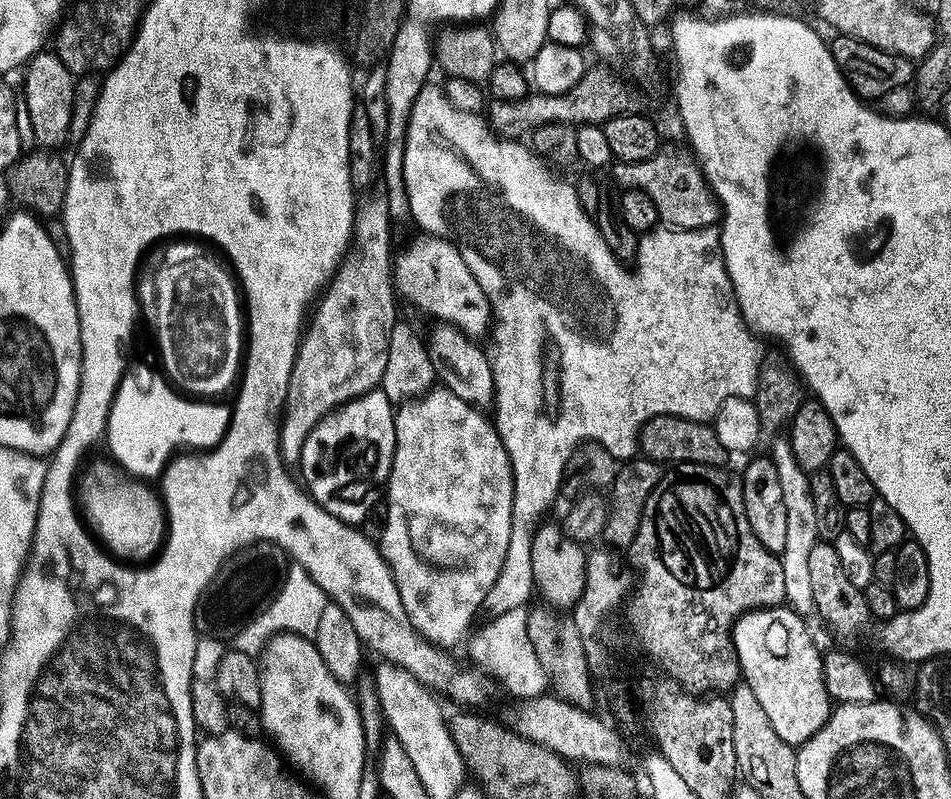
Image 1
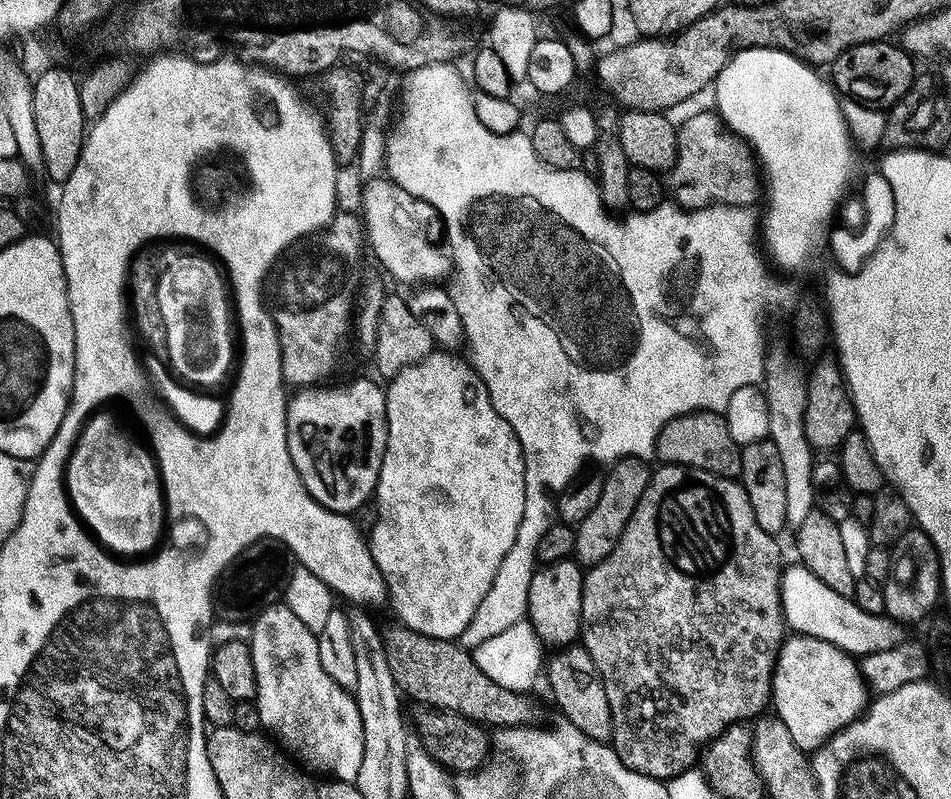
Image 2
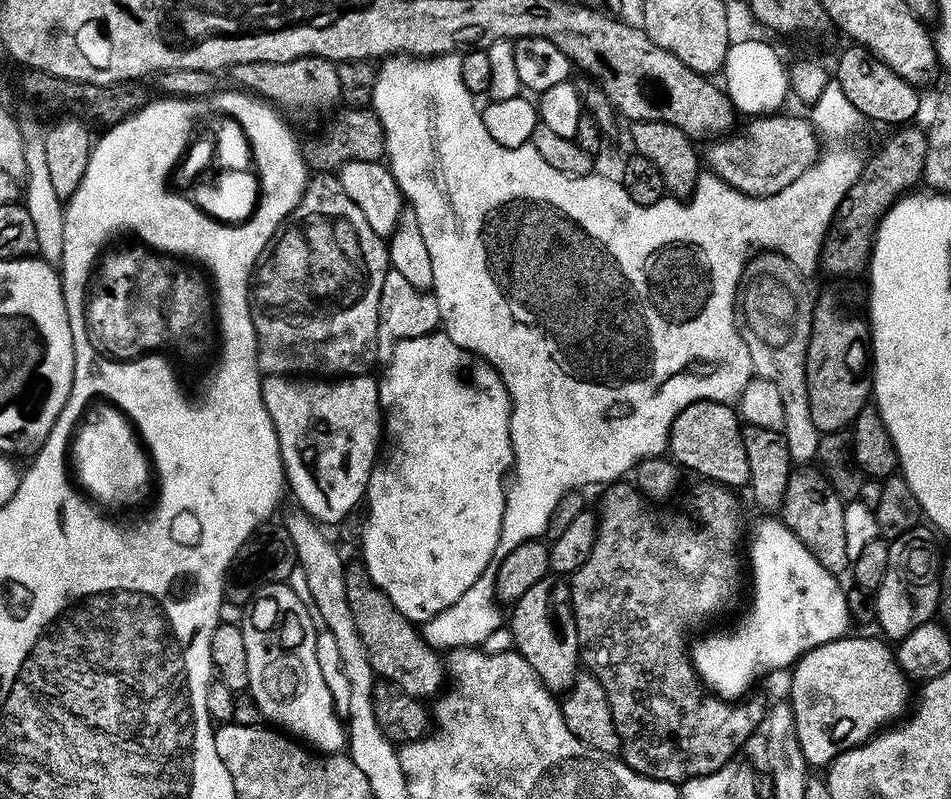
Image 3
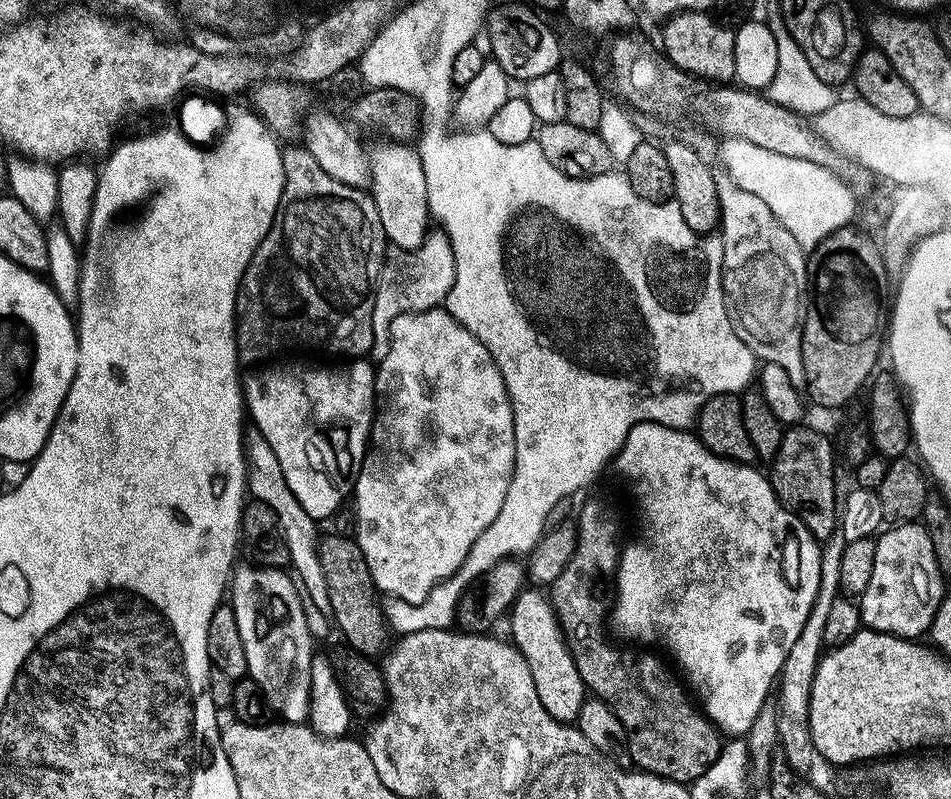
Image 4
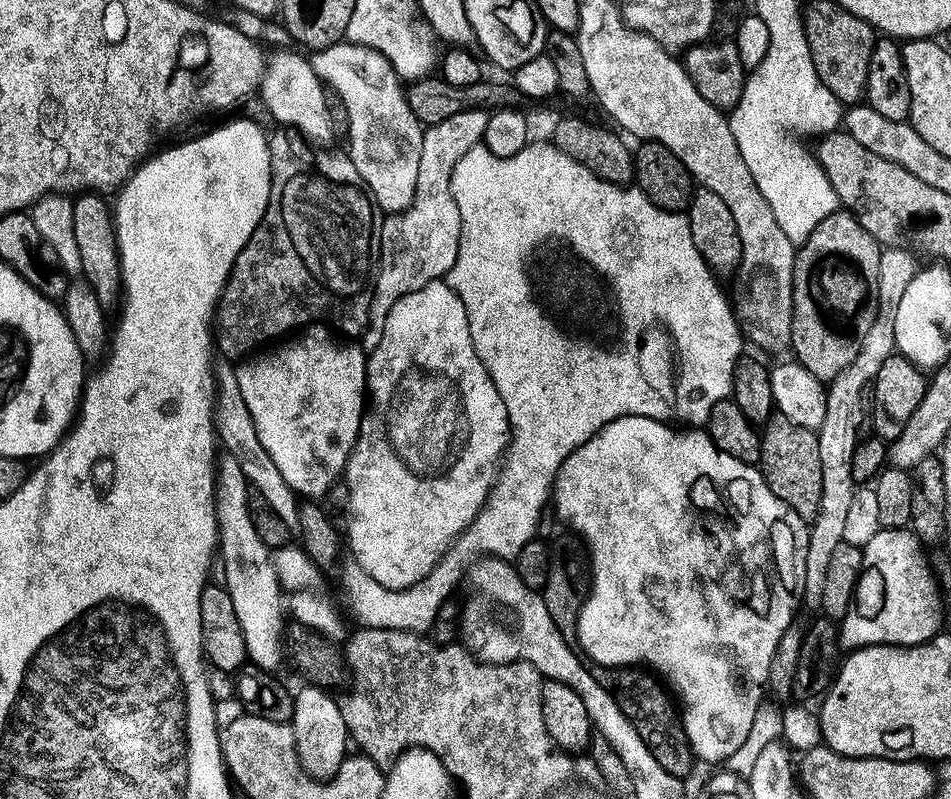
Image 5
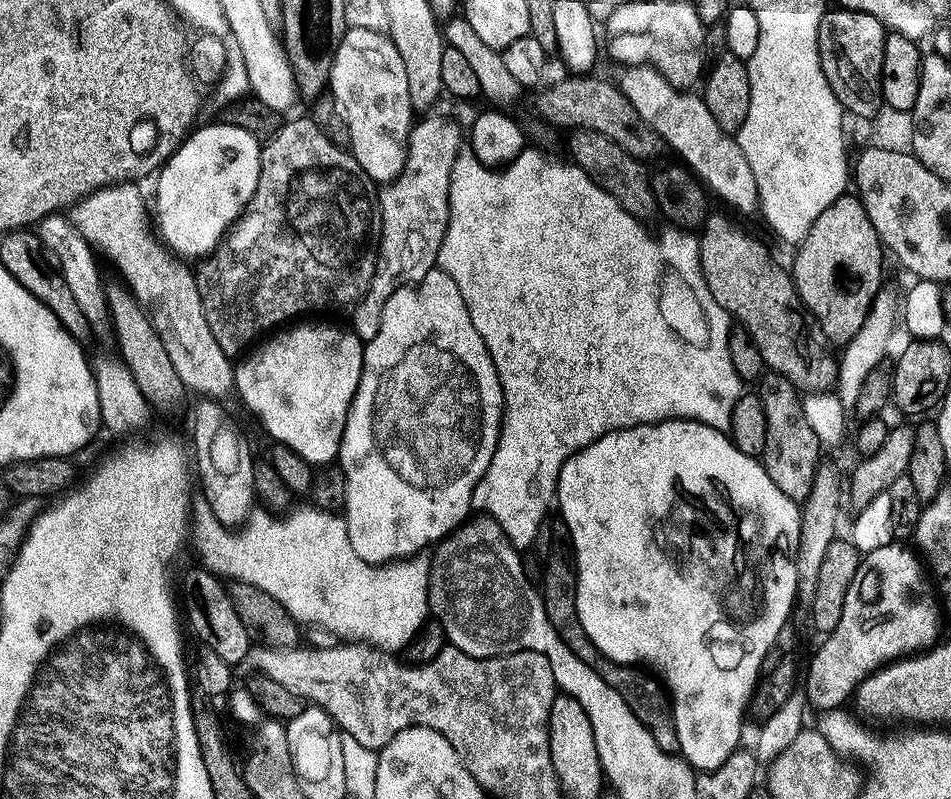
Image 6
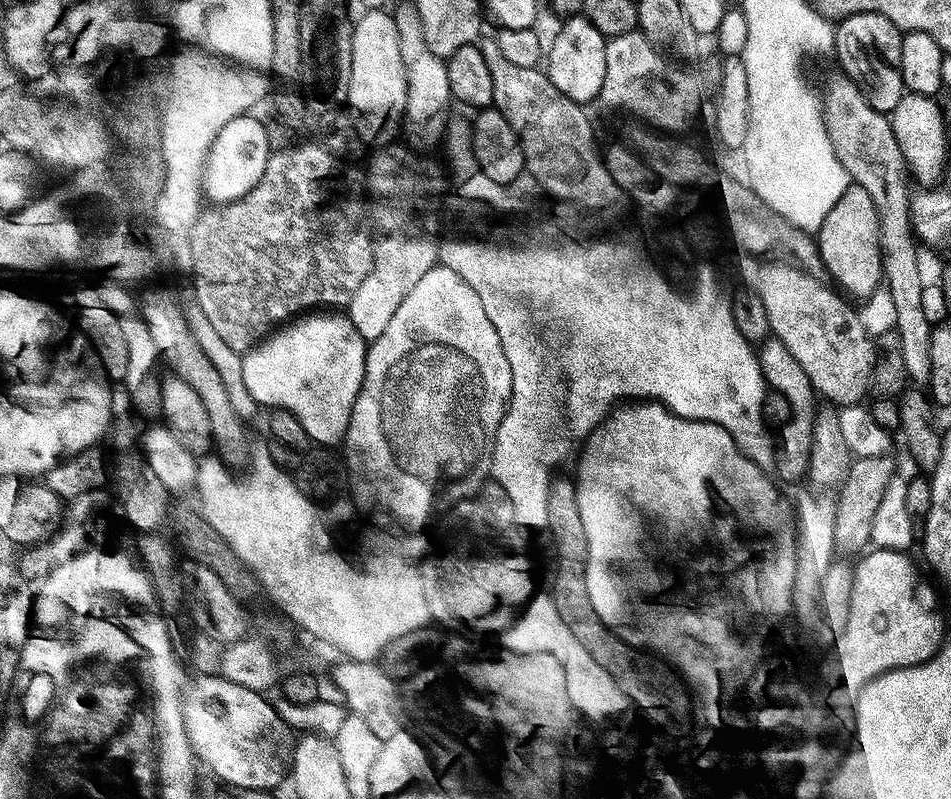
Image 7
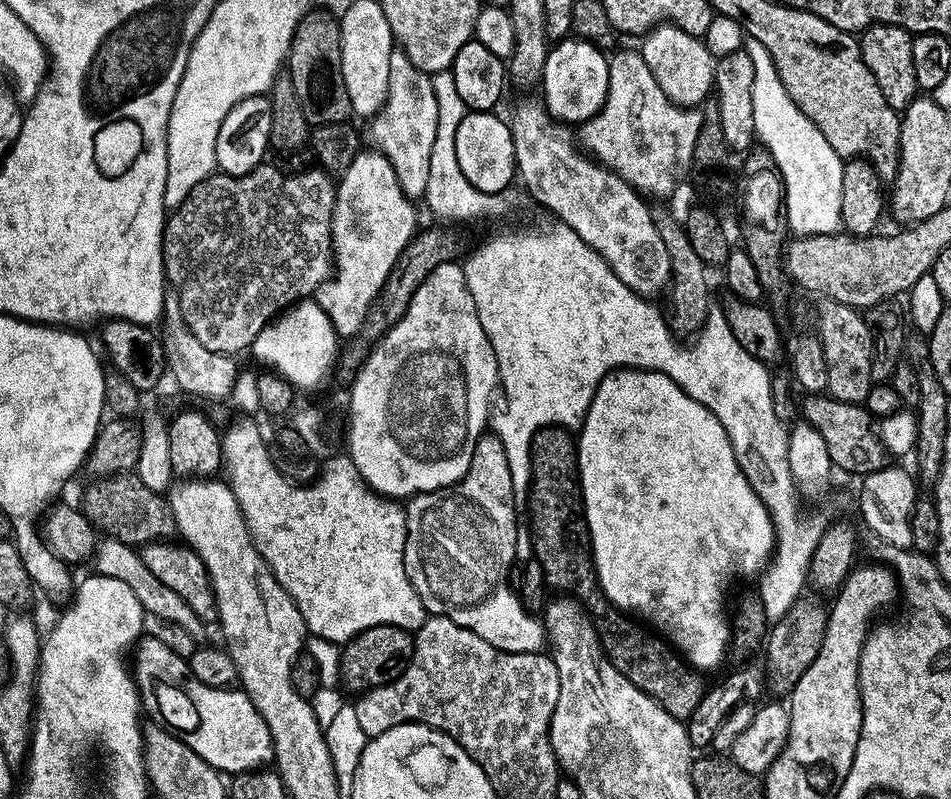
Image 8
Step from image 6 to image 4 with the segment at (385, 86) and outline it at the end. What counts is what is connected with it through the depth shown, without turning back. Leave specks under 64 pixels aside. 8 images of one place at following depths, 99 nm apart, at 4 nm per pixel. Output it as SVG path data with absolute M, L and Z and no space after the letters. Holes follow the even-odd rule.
M404 142L383 143L367 149L371 176L370 195L376 204L378 218L382 222L385 241L393 248L412 252L422 246L424 237L430 230L426 174L422 170L420 156L415 147Z

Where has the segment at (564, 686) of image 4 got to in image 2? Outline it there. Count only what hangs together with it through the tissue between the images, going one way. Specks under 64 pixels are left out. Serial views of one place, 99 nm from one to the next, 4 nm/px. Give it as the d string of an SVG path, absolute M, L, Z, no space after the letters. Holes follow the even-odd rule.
M570 558L541 565L532 573L526 618L543 645L561 648L577 641L581 622L583 573L580 564Z

